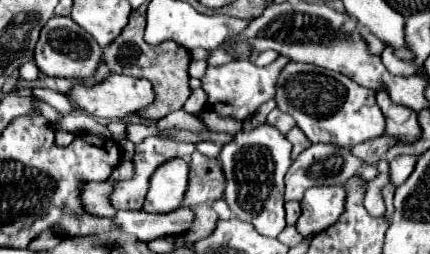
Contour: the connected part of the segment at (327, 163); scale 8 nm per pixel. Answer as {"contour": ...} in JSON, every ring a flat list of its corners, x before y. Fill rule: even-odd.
{"contour":[[313,144,305,152,301,152,297,156,297,160,291,164,291,168,285,176,285,200,301,200,305,190,313,188,313,186,333,186,333,184,343,186,353,174,359,172,361,164,363,162,357,162,357,158,353,158,353,154,349,154,349,150,345,150,345,148]]}

